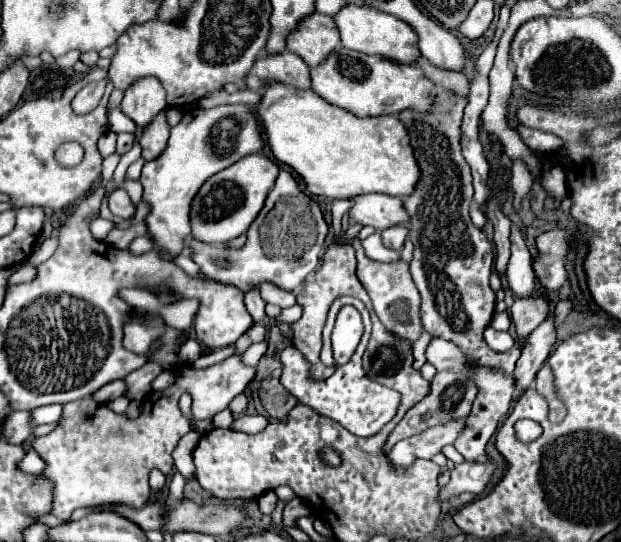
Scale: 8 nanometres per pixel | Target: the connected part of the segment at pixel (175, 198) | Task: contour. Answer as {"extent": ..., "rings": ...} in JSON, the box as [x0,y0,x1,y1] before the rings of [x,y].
{"extent":[140,105,262,255],"rings":[[[220,105],[212,109],[188,111],[182,121],[172,127],[168,147],[154,159],[146,161],[140,183],[144,187],[144,201],[150,203],[150,215],[146,217],[148,233],[158,247],[178,255],[190,237],[190,203],[196,189],[214,173],[226,169],[238,159],[262,151],[262,129],[248,105]]]}

